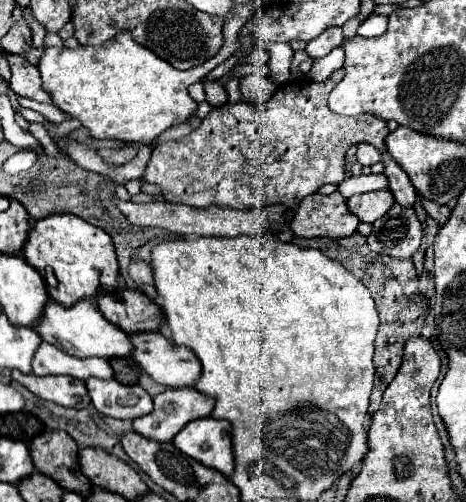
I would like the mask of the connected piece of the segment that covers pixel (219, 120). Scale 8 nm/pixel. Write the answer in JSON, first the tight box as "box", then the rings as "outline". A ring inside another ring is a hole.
{"box":[144,68,416,210],"outline":[[[344,68],[336,70],[328,80],[324,82],[290,82],[280,86],[274,96],[258,106],[252,106],[248,102],[240,104],[222,104],[212,108],[212,112],[200,122],[200,126],[184,136],[182,140],[172,140],[154,146],[150,162],[144,172],[144,180],[148,184],[156,184],[162,190],[162,196],[166,202],[178,202],[178,204],[190,204],[196,208],[206,206],[228,206],[234,210],[246,210],[246,208],[264,208],[264,206],[284,206],[286,210],[294,210],[300,200],[306,196],[312,196],[320,190],[320,186],[332,182],[340,182],[340,172],[344,172],[342,162],[350,148],[350,144],[370,142],[382,152],[384,162],[384,176],[390,182],[390,192],[394,194],[396,202],[402,208],[414,208],[416,202],[416,190],[406,176],[406,172],[386,154],[384,138],[388,136],[386,122],[382,122],[376,116],[370,114],[358,114],[358,116],[340,116],[330,112],[328,108],[328,94],[332,88],[342,80],[345,75]]]}

